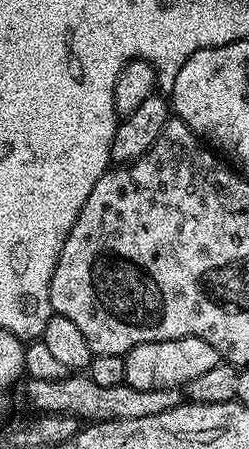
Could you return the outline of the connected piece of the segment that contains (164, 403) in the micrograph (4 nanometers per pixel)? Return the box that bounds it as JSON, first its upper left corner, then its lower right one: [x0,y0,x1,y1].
[24,373,182,423]

